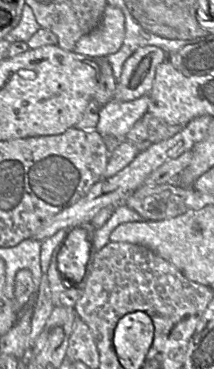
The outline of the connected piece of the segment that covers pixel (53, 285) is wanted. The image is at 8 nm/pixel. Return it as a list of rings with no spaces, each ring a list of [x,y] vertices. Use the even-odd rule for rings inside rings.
[[[55,249],[46,273],[49,281],[52,303],[57,307],[67,307],[73,309],[76,302],[82,295],[83,285],[87,275],[84,276],[81,282],[75,282],[73,285],[70,285],[68,283],[69,280],[66,281],[58,270],[58,264],[56,263],[57,255],[58,250]],[[75,284],[78,284],[76,288]]]

